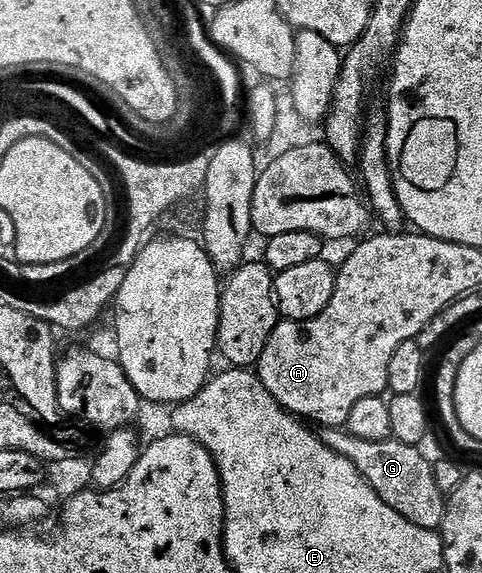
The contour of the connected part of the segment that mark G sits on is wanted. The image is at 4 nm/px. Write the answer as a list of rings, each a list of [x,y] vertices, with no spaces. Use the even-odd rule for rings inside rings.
[[[322,427],[319,434],[323,445],[327,445],[327,449],[335,449],[339,457],[347,457],[347,461],[359,469],[367,485],[371,485],[371,489],[375,489],[382,501],[395,509],[395,513],[407,517],[407,521],[411,521],[411,525],[419,525],[419,529],[437,531],[440,528],[445,516],[447,495],[439,489],[433,463],[421,452],[420,446],[412,447],[395,438],[363,441],[363,437],[355,437],[348,429],[339,427]]]

